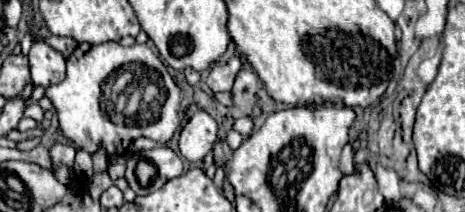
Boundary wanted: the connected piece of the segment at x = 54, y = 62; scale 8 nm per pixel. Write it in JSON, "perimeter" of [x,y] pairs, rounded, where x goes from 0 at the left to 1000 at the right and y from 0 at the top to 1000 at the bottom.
{"perimeter":[[[73,184],[65,250],[65,335],[69,335],[69,392],[73,401],[116,401],[129,392],[142,354],[142,278],[129,241],[108,222],[95,184]]]}

